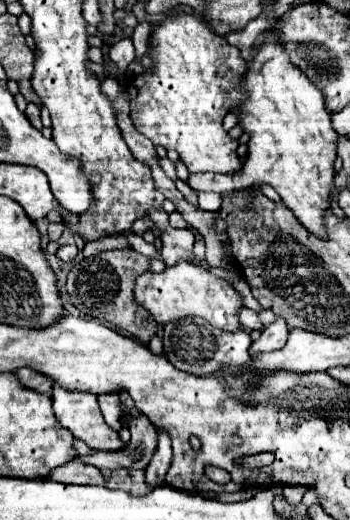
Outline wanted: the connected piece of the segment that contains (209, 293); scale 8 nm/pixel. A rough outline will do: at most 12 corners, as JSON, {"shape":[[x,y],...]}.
{"shape":[[189,261],[145,271],[135,299],[157,323],[199,315],[237,331],[231,283]]}

